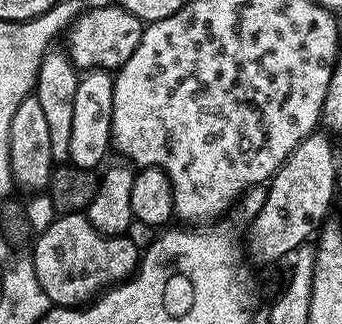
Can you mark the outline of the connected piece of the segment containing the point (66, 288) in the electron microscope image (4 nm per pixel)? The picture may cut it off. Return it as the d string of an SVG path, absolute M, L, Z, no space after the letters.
M83 211L57 215L35 237L36 245L30 253L38 286L46 290L46 298L50 298L53 306L75 308L89 303L97 294L128 279L136 271L142 252L139 247L136 249L130 237L128 234L102 235L92 228L92 223Z

